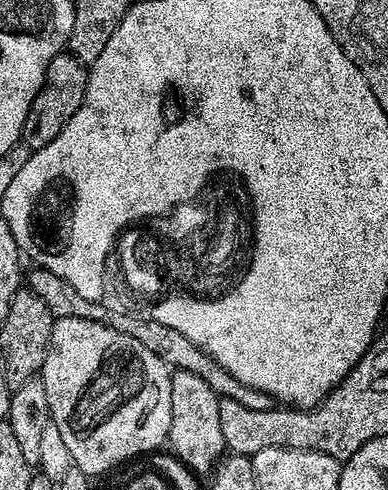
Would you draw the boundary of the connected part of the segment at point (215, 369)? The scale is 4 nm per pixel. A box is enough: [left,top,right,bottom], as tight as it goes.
[26,267,274,410]

